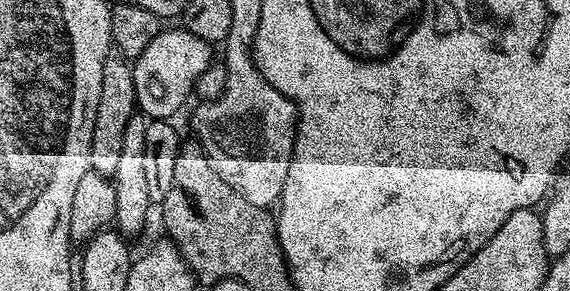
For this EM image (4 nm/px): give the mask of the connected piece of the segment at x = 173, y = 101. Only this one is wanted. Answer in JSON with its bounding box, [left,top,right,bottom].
[132,26,210,120]

